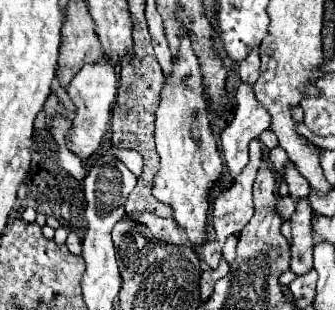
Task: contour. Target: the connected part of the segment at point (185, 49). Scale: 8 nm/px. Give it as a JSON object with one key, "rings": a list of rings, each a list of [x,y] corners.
{"rings":[[[184,31],[180,37],[180,51],[178,57],[172,63],[172,73],[164,79],[164,87],[160,93],[160,101],[156,107],[156,151],[160,155],[160,171],[154,177],[152,193],[158,201],[168,203],[174,207],[174,221],[186,229],[188,239],[192,245],[202,245],[208,241],[206,237],[206,215],[208,215],[208,191],[214,185],[214,181],[222,173],[222,159],[216,147],[216,139],[210,129],[210,121],[206,115],[206,99],[204,99],[204,85],[202,85],[202,73],[198,65],[198,57],[192,49],[190,35]]]}

